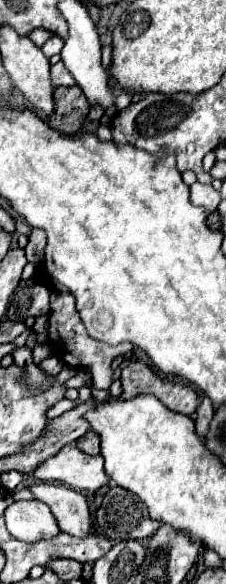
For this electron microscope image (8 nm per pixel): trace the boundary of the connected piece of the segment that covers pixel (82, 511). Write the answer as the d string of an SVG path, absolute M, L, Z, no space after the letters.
M37 482L29 486L31 494L45 502L55 520L59 520L59 528L71 536L87 536L91 530L89 524L89 504L87 498L63 484L51 484L51 482Z

